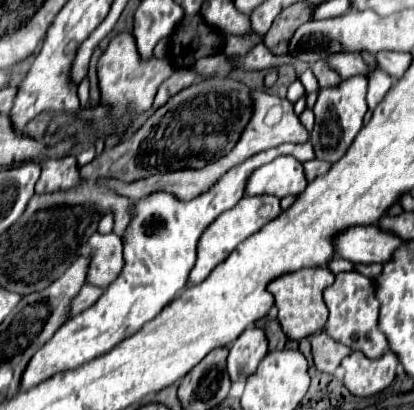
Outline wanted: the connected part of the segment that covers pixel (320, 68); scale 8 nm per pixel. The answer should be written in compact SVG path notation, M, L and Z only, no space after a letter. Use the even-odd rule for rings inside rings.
M322 60L316 62L316 64L312 66L312 70L314 70L314 74L316 74L318 82L320 82L320 88L322 88L322 86L334 86L334 82L340 82L340 76L338 76L334 70L330 70Z

